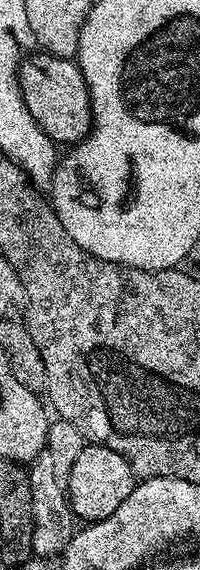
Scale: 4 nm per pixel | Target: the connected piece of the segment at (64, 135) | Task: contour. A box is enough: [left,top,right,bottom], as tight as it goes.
[17,51,93,147]

